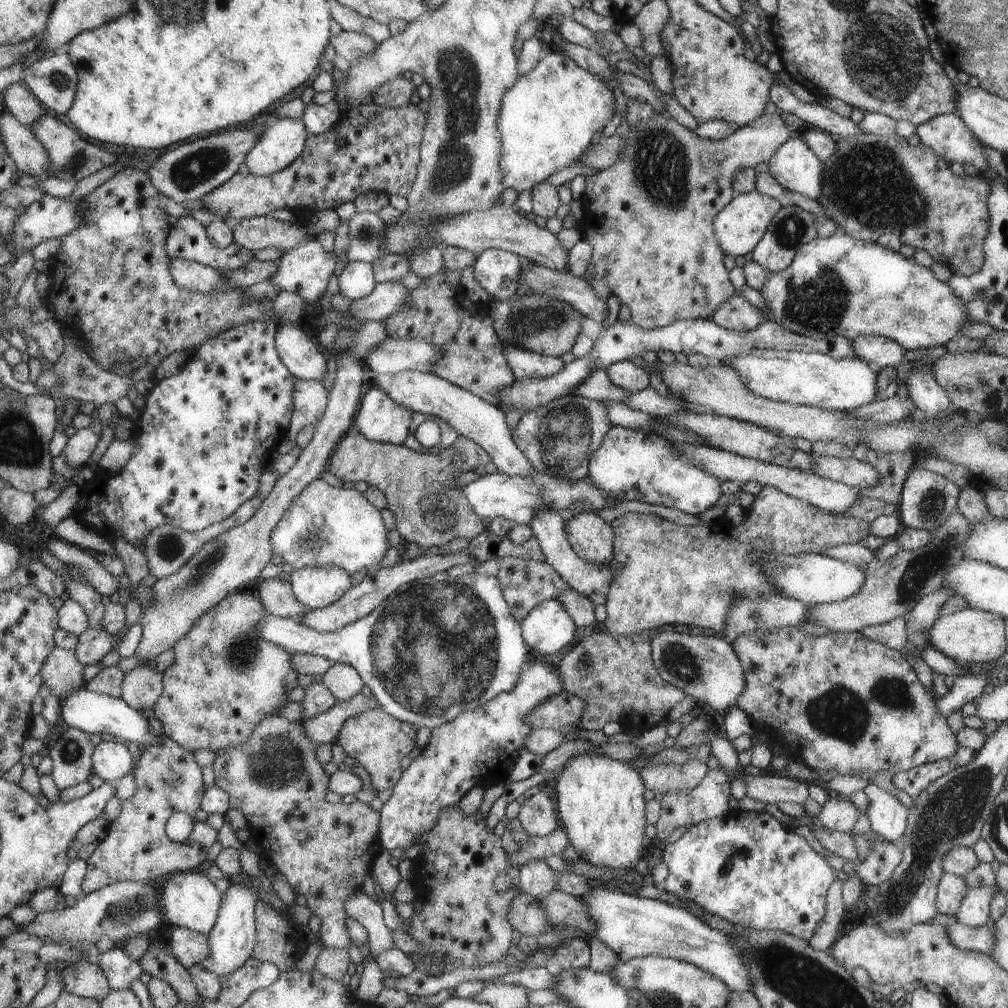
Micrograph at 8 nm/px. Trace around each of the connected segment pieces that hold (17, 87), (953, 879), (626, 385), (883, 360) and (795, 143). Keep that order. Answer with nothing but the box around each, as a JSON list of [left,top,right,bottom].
[[5,83,46,127],[937,873,969,916],[606,360,651,394],[852,336,906,368],[767,133,825,200]]

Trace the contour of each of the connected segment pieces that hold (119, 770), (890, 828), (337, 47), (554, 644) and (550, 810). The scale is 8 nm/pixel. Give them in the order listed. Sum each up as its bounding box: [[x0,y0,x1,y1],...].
[[94,741,132,782],[863,783,910,844],[330,31,378,63],[522,600,576,658],[517,790,558,836]]

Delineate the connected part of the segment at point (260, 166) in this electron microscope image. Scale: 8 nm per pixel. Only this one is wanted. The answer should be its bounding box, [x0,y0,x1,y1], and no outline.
[246,119,310,176]

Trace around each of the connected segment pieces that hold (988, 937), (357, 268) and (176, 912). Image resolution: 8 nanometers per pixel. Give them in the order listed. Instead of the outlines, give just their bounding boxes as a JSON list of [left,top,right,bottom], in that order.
[[947,922,996,954],[339,261,377,302],[161,872,224,934]]

